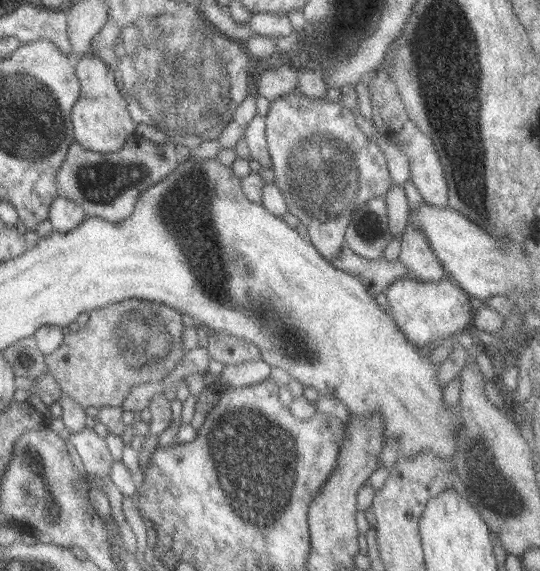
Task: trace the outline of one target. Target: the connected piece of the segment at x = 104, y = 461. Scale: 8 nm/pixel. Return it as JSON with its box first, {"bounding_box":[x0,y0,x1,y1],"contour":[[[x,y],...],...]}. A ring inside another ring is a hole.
{"bounding_box":[68,428,113,478],"contour":[[[84,428],[69,435],[68,439],[88,476],[101,478],[109,472],[113,460],[104,439],[98,437],[93,429]]]}

